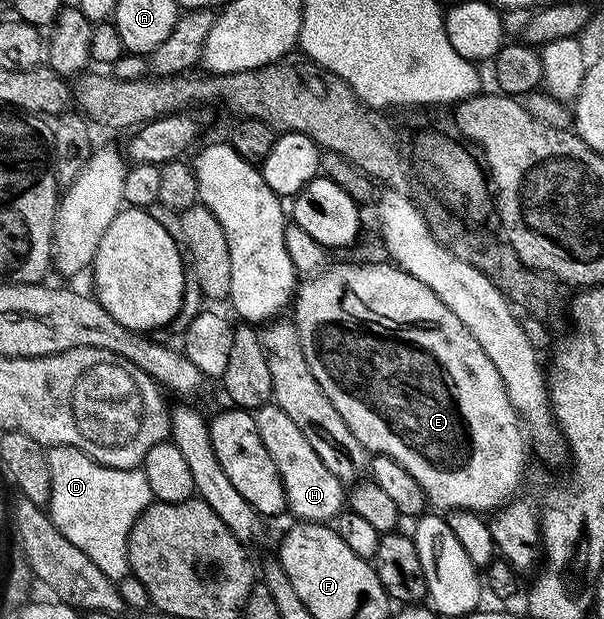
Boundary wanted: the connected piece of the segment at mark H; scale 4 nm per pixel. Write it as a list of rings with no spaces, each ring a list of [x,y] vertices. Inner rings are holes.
[[[276,403],[256,410],[253,418],[259,439],[263,439],[263,447],[267,447],[271,459],[275,459],[275,467],[285,488],[288,512],[293,512],[297,521],[332,522],[342,512],[347,501],[347,489],[343,482],[331,475],[331,471],[327,471],[327,466],[319,460],[319,455],[315,455],[311,443],[307,443],[303,431],[299,431],[299,427],[287,416],[287,411],[280,409]]]

